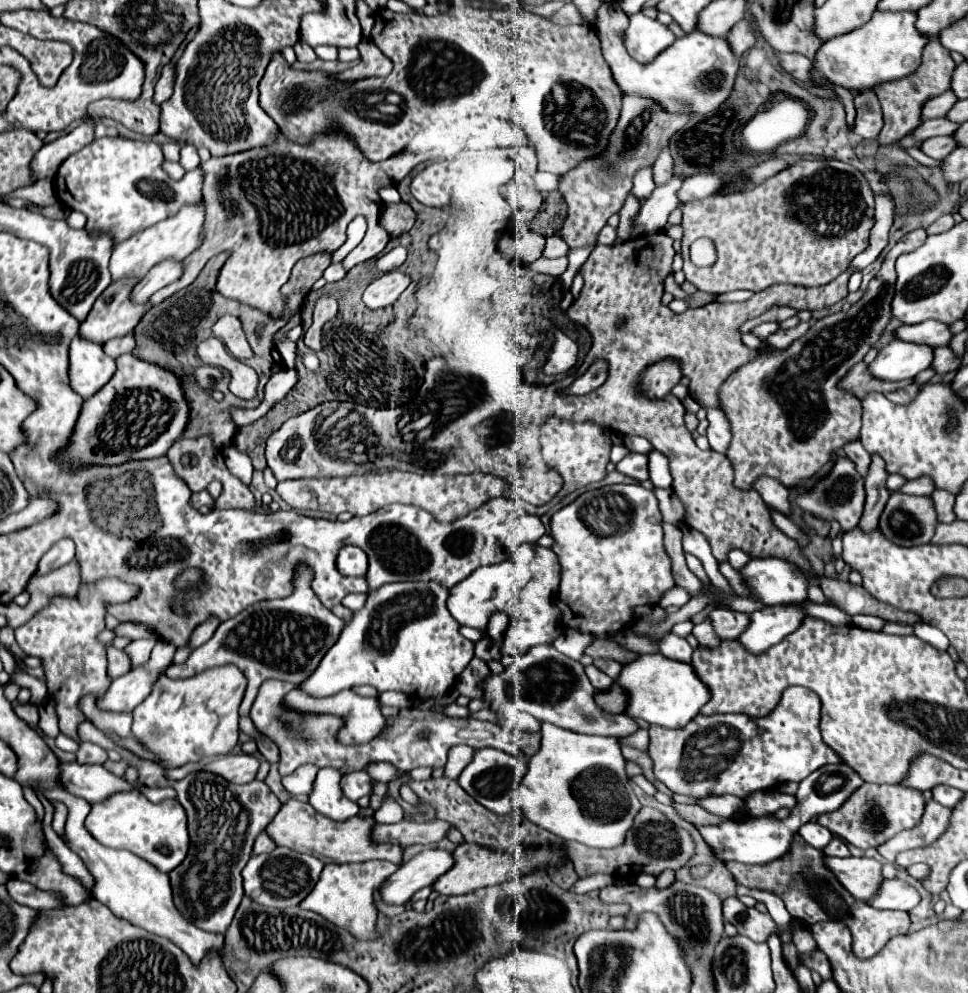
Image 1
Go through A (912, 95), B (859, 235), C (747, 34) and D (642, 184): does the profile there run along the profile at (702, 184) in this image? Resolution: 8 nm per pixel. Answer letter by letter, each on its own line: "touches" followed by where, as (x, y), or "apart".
A: apart
B: touches (698, 199)
C: apart
D: apart

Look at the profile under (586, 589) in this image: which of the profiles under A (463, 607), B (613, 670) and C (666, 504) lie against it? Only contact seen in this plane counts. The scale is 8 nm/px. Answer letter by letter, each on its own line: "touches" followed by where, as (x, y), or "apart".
A: apart
B: touches (610, 657)
C: touches (658, 505)

